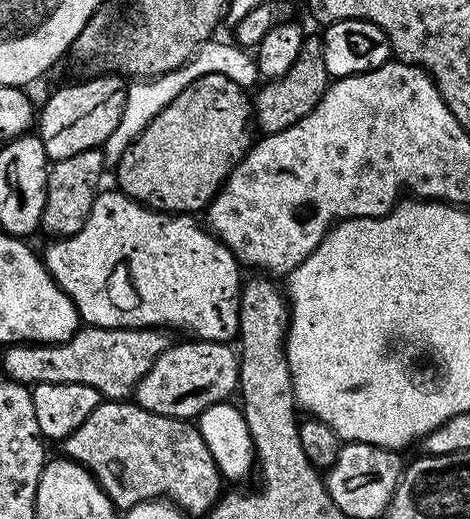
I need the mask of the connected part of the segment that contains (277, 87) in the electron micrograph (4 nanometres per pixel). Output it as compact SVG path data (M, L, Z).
M309 33L304 39L298 60L290 64L290 72L286 72L280 78L265 81L263 85L255 91L256 98L254 94L251 99L254 122L258 130L260 125L261 135L277 134L290 128L290 124L302 120L302 116L310 116L310 112L314 112L318 100L322 100L330 85L323 37L319 33Z

